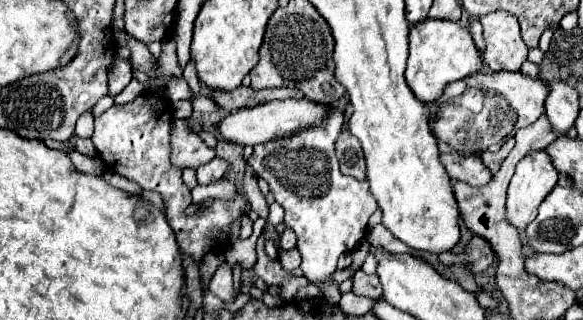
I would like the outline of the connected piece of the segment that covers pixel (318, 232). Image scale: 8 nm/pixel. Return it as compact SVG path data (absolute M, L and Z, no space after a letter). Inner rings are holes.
M333 108L329 116L319 124L295 132L291 136L257 144L249 164L257 176L265 178L275 200L285 210L285 224L297 234L297 250L303 256L301 270L305 278L319 286L323 298L329 304L339 304L339 284L331 282L337 270L337 258L351 252L365 236L367 220L377 210L375 196L367 182L359 182L353 176L339 172L335 156L335 140L341 134L343 112Z

